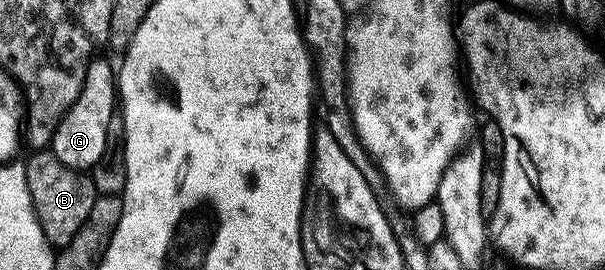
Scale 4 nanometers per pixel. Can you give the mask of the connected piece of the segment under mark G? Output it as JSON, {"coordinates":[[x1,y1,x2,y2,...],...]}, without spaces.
{"coordinates":[[92,59,91,65,85,70,85,82,81,86,81,94,77,94,77,102,73,102,73,106,69,106,65,118,61,118,49,145,49,151,57,158,61,158,61,162,65,162,65,166,70,168,91,170,94,167,105,151,105,134,108,133,109,118,117,112,116,69,113,64,111,68,109,61,99,59]]}

